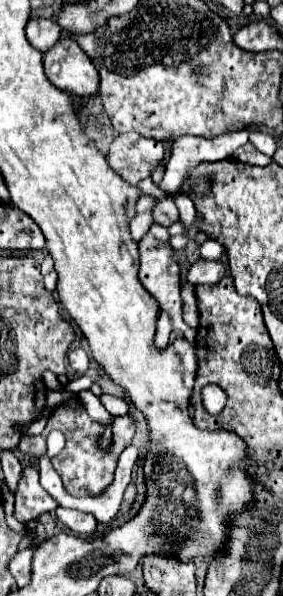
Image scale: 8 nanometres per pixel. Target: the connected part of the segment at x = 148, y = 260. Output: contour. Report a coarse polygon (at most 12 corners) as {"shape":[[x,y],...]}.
{"shape":[[152,225],[138,243],[140,283],[191,343],[182,318],[180,267],[166,227]]}

